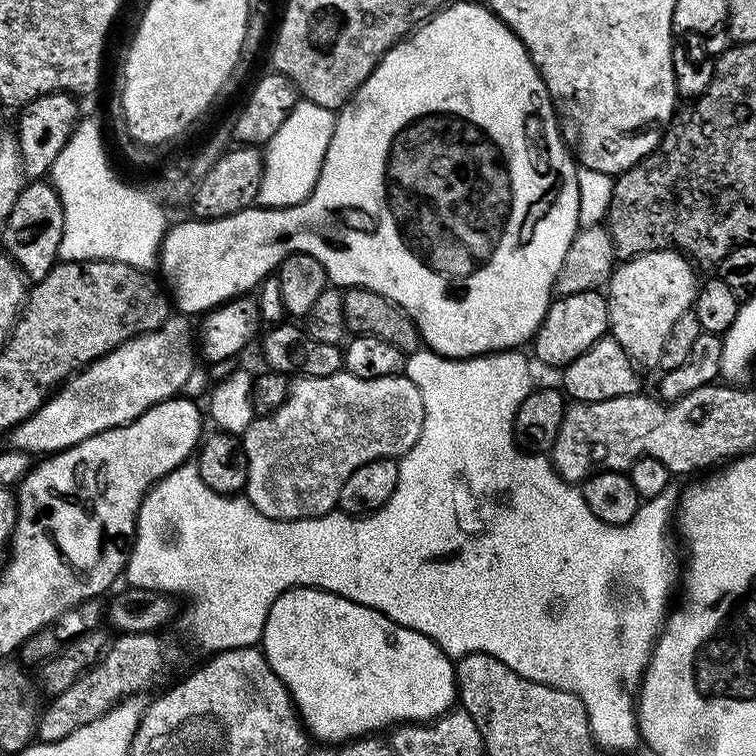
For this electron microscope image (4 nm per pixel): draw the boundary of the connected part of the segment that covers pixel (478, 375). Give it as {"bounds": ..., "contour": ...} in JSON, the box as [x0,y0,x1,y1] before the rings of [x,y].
{"bounds":[127,350,678,748],"contour":[[[417,350],[405,359],[403,375],[408,376],[422,394],[422,434],[399,461],[400,473],[394,494],[390,494],[388,501],[377,512],[370,512],[366,516],[350,516],[347,512],[333,510],[325,516],[311,516],[309,520],[266,518],[266,514],[257,510],[243,495],[223,496],[210,490],[210,486],[202,482],[195,463],[178,465],[144,493],[144,501],[140,503],[140,512],[136,515],[136,539],[128,554],[127,583],[134,588],[151,588],[154,592],[171,594],[173,597],[185,596],[189,600],[188,632],[193,642],[205,648],[208,654],[259,645],[264,634],[264,617],[270,614],[270,606],[274,606],[282,593],[291,588],[321,588],[350,598],[362,606],[370,606],[394,622],[430,638],[449,658],[485,652],[510,666],[510,670],[522,674],[522,678],[572,692],[586,706],[588,725],[592,727],[593,737],[601,748],[634,747],[638,744],[638,689],[644,679],[648,658],[652,655],[652,646],[664,627],[666,609],[669,607],[668,591],[678,584],[676,556],[668,541],[668,524],[670,528],[674,516],[674,496],[671,491],[663,492],[653,500],[643,501],[630,522],[604,524],[584,501],[583,491],[563,480],[547,455],[521,450],[512,435],[512,422],[516,418],[518,406],[534,391],[534,383],[532,368],[520,352],[523,351],[505,350],[487,356],[472,356],[469,360],[449,360],[436,352]]]}

